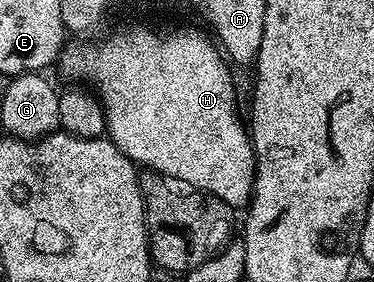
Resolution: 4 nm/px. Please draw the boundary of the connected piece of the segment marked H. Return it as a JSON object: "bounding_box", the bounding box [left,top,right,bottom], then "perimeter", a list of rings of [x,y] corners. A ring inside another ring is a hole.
{"bounding_box":[58,26,256,208],"perimeter":[[[136,26],[129,34],[116,34],[113,38],[102,39],[101,42],[76,40],[73,41],[76,42],[73,46],[65,45],[61,49],[58,67],[60,66],[61,72],[66,77],[81,78],[84,81],[81,83],[91,84],[94,87],[100,104],[104,107],[104,119],[108,121],[107,137],[130,161],[136,163],[137,167],[148,172],[162,174],[165,178],[175,180],[177,183],[185,182],[186,185],[193,186],[196,190],[205,190],[206,193],[221,198],[228,206],[244,208],[252,200],[252,189],[256,179],[256,153],[252,151],[249,127],[246,125],[245,119],[244,122],[240,119],[240,106],[236,103],[236,82],[232,79],[233,67],[226,61],[219,45],[203,29],[200,30],[172,30],[169,34],[159,34],[156,30],[147,30],[144,26]]]}

